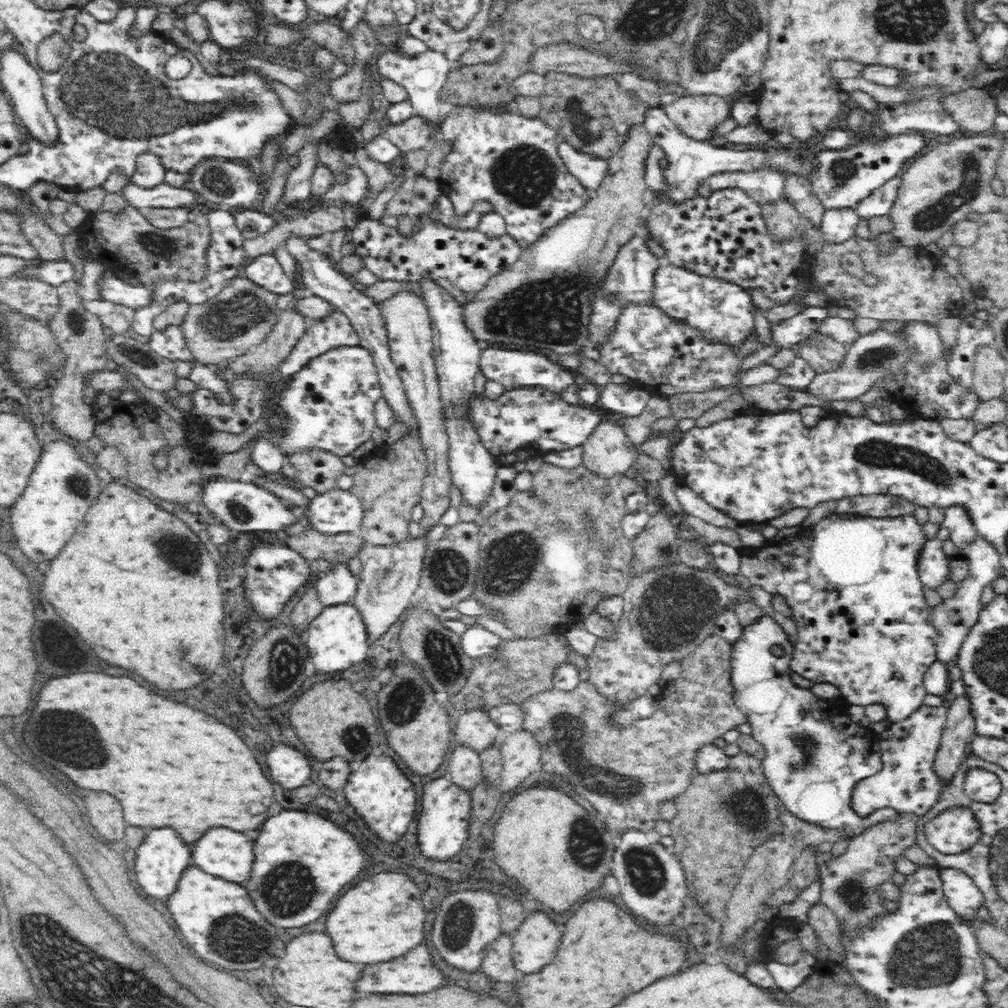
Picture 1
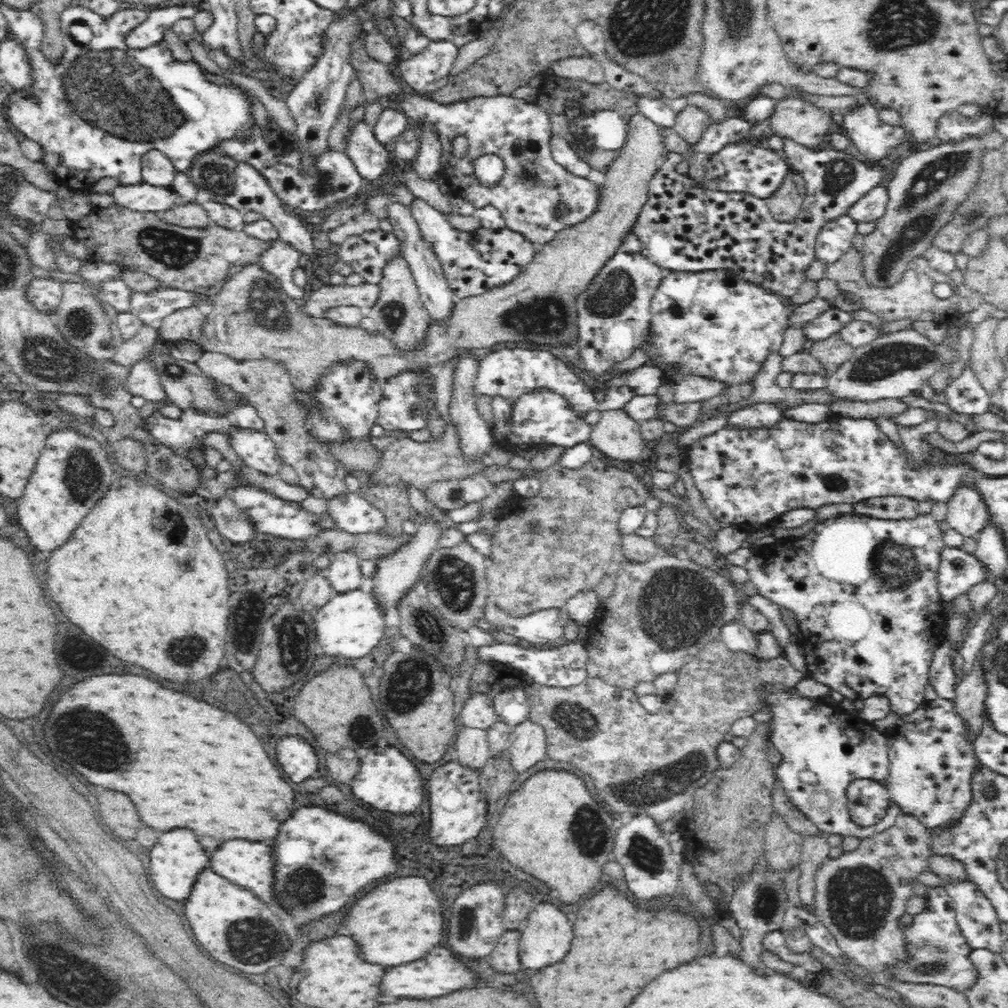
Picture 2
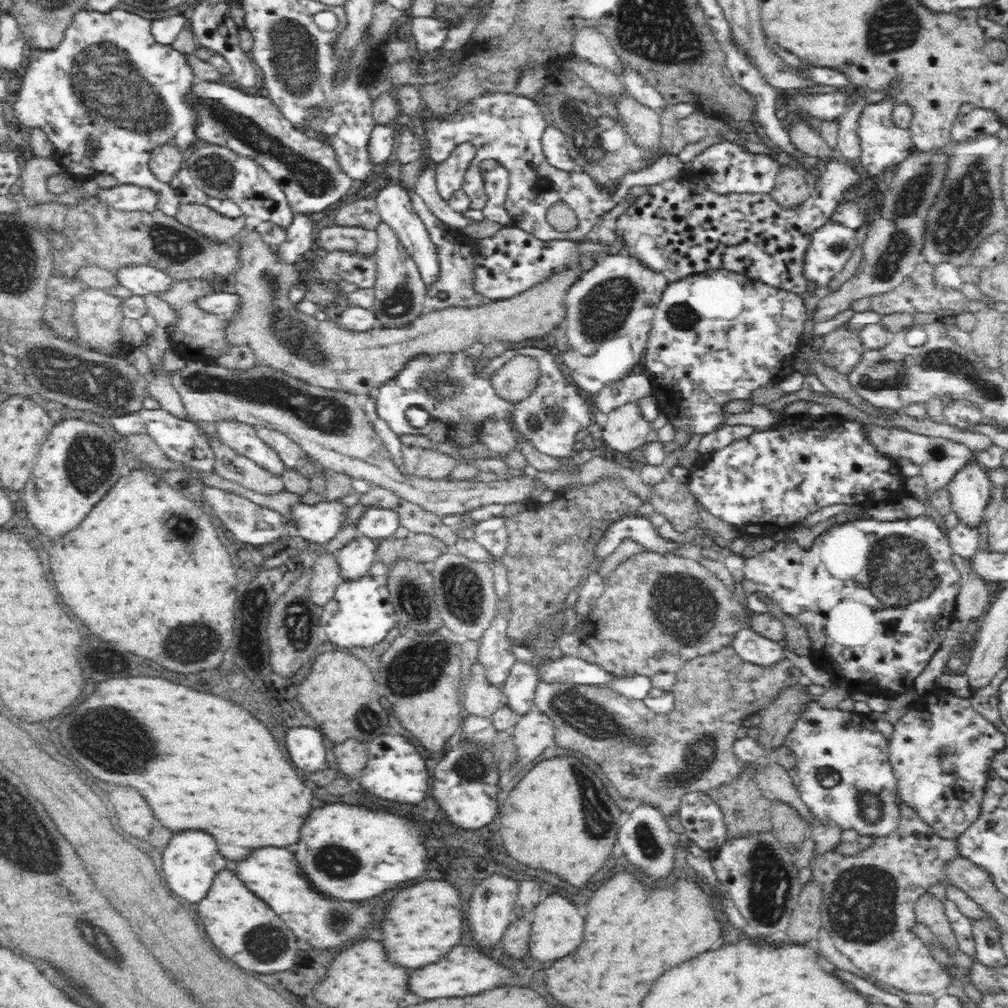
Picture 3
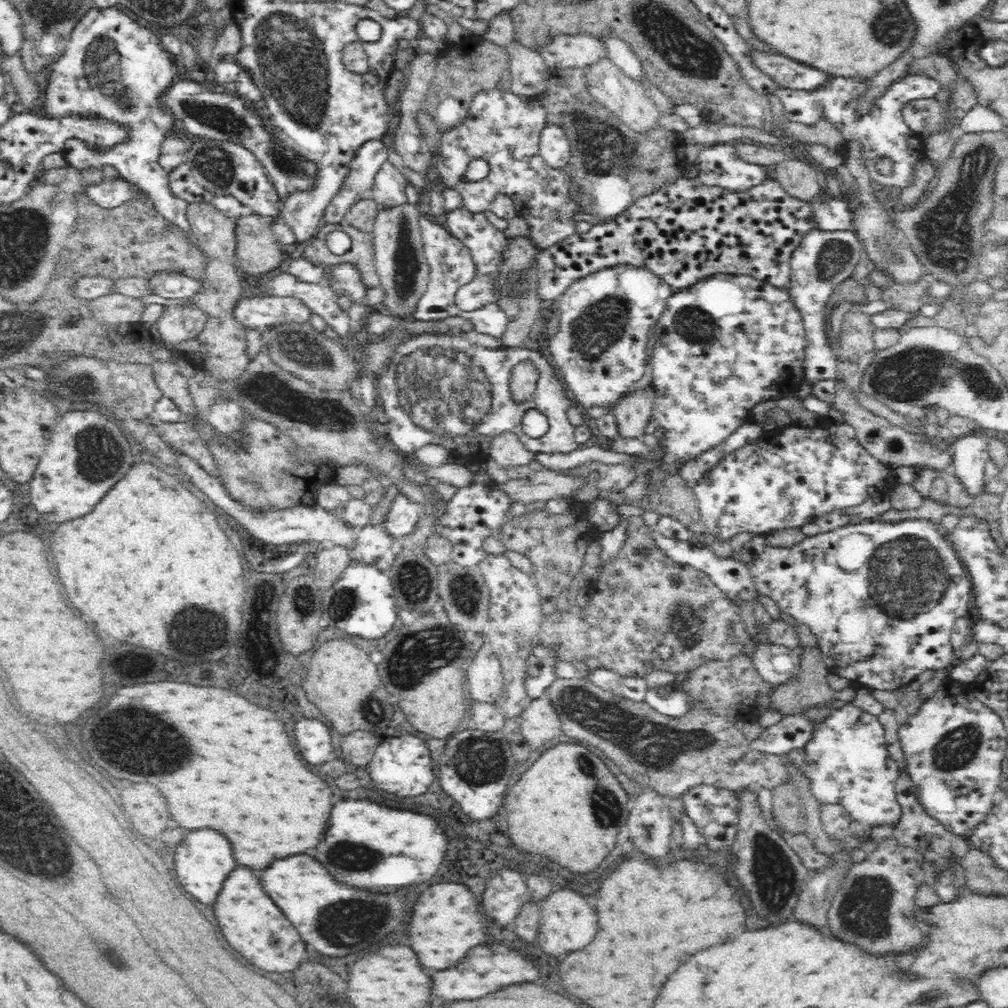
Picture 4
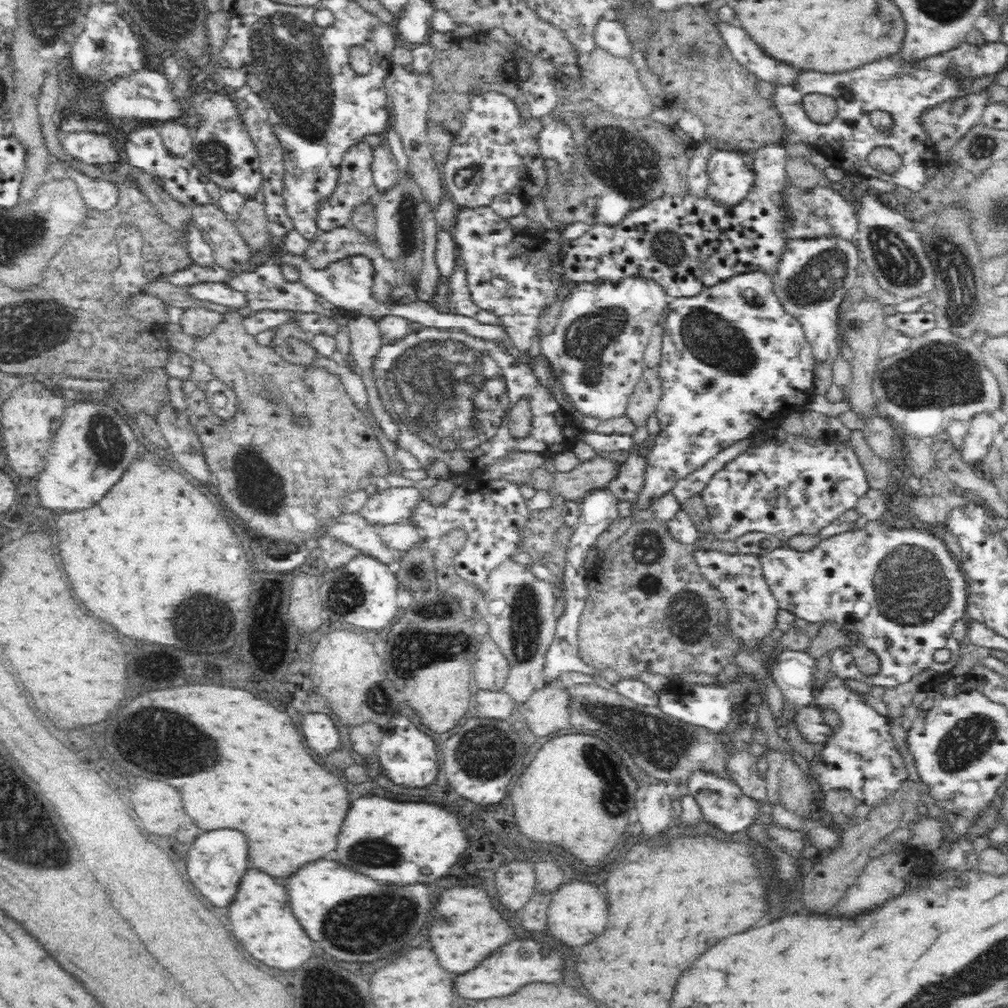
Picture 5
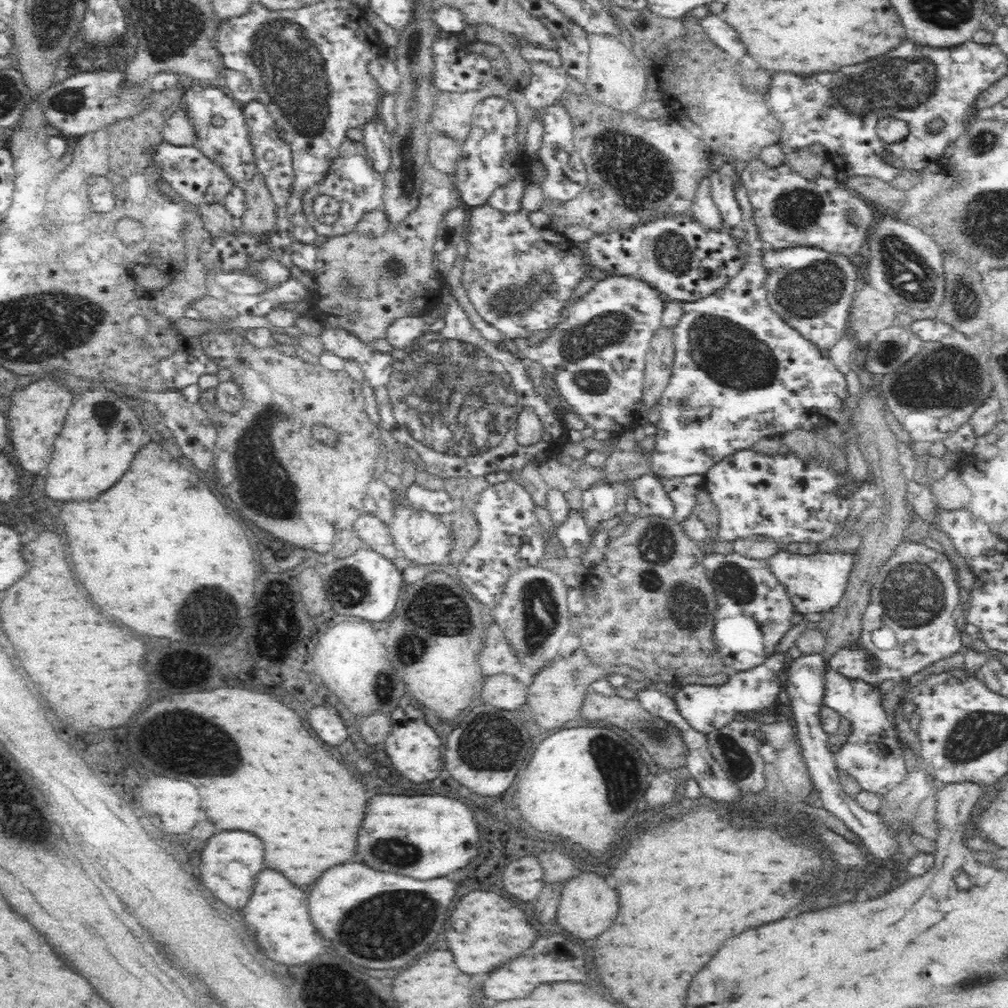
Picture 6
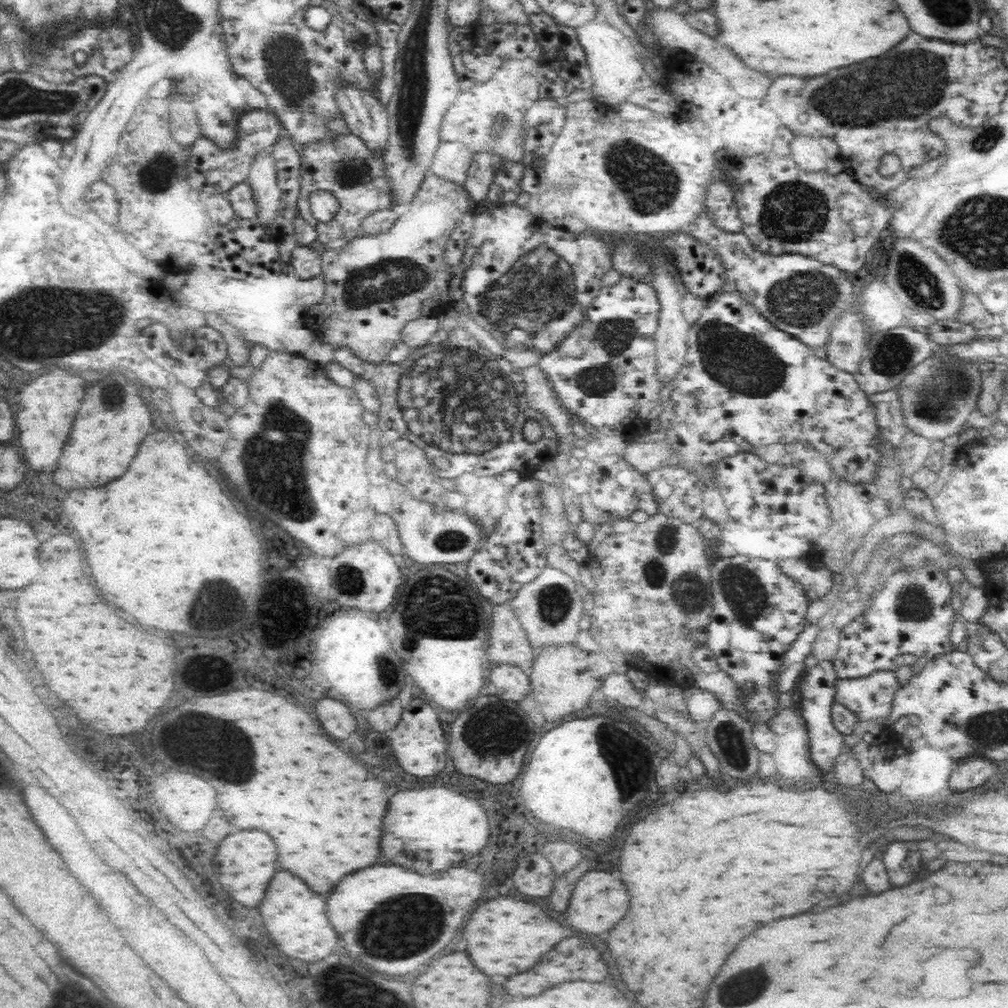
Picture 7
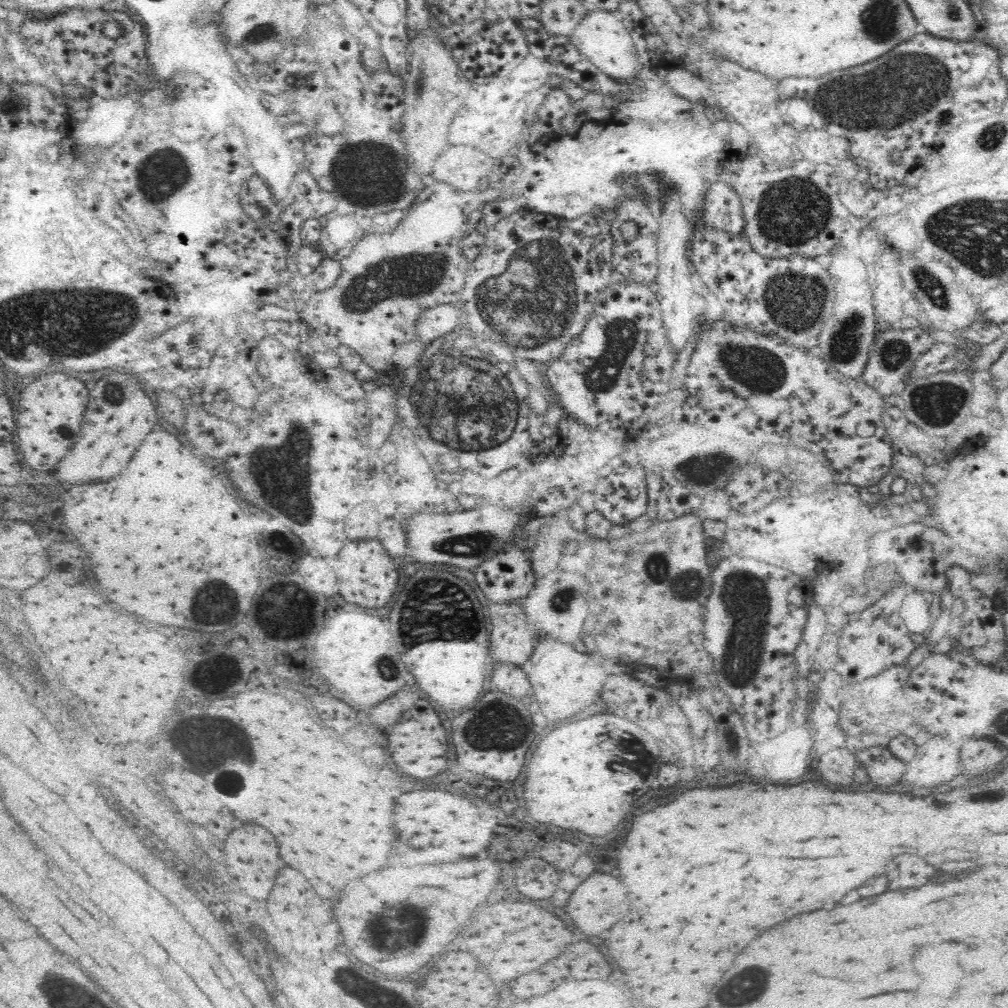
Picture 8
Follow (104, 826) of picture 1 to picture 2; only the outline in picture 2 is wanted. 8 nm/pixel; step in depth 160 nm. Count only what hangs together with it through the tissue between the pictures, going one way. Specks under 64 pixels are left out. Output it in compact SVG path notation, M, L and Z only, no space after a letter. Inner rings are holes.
M104 790L100 796L100 814L102 820L122 838L134 838L144 826L140 820L138 808L134 806L132 798L124 792L114 792L114 790Z

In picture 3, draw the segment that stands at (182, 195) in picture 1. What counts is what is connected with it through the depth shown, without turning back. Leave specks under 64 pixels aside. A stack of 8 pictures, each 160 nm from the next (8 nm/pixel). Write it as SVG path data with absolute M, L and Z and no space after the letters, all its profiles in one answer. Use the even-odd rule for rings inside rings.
M118 184L110 188L100 188L96 195L99 200L116 210L153 211L158 197L150 188L140 185Z

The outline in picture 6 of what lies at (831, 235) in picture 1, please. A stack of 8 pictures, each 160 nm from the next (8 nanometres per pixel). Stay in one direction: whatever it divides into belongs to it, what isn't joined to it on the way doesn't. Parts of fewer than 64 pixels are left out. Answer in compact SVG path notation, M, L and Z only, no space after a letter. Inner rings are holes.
M796 246L783 250L786 252L772 252L772 250L762 252L762 268L766 270L766 280L764 280L766 300L770 308L780 316L781 320L784 320L785 324L788 324L788 327L795 329L820 350L831 350L839 339L839 334L848 327L847 317L850 314L851 303L862 284L861 263L817 248Z

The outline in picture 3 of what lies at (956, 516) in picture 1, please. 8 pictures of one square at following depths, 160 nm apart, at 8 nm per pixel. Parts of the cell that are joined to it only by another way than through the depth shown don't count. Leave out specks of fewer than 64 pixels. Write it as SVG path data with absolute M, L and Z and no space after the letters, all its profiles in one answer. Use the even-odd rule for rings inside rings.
M978 462L966 463L947 484L954 512L960 523L971 528L981 526L990 500L992 482L987 468Z

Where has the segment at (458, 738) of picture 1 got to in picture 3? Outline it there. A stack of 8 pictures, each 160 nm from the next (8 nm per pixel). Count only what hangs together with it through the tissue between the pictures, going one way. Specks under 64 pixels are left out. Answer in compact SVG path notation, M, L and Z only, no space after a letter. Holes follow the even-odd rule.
M480 660L474 662L470 676L464 678L465 692L462 698L463 709L468 714L491 716L504 700L502 690L488 680L488 668Z

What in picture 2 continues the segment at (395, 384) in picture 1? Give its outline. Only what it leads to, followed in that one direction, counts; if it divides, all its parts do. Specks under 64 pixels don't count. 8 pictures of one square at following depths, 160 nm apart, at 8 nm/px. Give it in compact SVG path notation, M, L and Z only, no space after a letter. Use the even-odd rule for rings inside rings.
M202 151L195 156L186 173L198 190L207 190L215 201L229 204L244 213L256 212L262 219L268 219L278 230L279 240L299 248L305 261L315 265L318 263L310 229L302 225L300 219L284 207L285 204L282 204L282 199L272 189L269 180L256 167L244 161L231 160L228 155L224 156L220 152Z

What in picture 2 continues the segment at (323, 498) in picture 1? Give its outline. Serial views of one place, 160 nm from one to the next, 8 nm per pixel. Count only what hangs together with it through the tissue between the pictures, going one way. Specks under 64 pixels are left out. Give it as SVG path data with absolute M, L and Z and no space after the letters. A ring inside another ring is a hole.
M360 493L330 499L328 514L338 529L350 534L384 533L389 526L383 510L364 499Z

